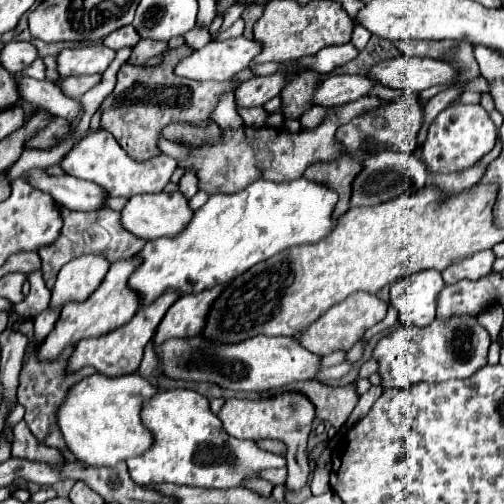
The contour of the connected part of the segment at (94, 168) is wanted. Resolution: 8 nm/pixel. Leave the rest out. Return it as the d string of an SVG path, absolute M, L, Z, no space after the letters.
M97 130L81 138L73 150L63 158L61 166L65 168L67 174L81 178L81 180L91 180L107 190L109 196L125 196L131 198L135 194L145 194L145 192L161 192L169 180L173 170L177 168L177 162L165 154L145 160L145 162L135 162L127 156L127 152L119 146L119 142L109 134L107 130Z

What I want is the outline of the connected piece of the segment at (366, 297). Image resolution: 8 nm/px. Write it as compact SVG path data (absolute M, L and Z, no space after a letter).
M353 292L349 298L345 298L343 302L331 306L321 318L317 318L301 336L301 344L319 354L319 356L327 356L333 350L349 350L371 326L375 326L377 322L381 322L387 314L387 302L383 302L381 298L377 298L375 294L367 294L367 292Z

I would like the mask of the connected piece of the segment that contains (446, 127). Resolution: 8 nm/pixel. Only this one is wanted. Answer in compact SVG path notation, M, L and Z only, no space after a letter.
M453 104L445 108L435 122L429 126L429 134L425 144L421 146L425 166L431 174L441 172L457 172L473 166L481 156L493 150L497 140L497 128L489 116L489 112L481 104Z

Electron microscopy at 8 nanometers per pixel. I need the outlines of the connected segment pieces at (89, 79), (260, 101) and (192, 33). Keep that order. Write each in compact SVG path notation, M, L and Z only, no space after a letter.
M101 74L93 76L69 76L69 78L57 78L55 84L69 94L69 98L81 98L89 88L93 88L101 80Z
M275 72L271 76L253 76L251 80L245 80L235 94L235 102L239 108L255 108L263 106L271 98L275 98L281 88L285 86L287 78L285 72Z
M197 26L185 34L185 42L187 42L191 48L195 48L195 50L199 50L201 46L205 46L209 40L211 40L209 32L205 32L205 30L197 28Z

